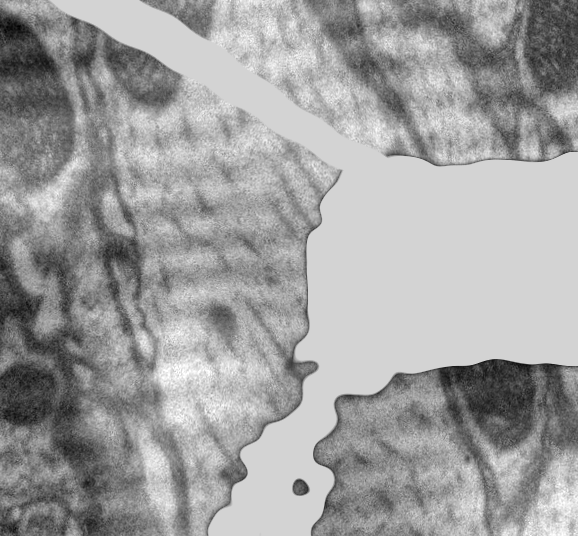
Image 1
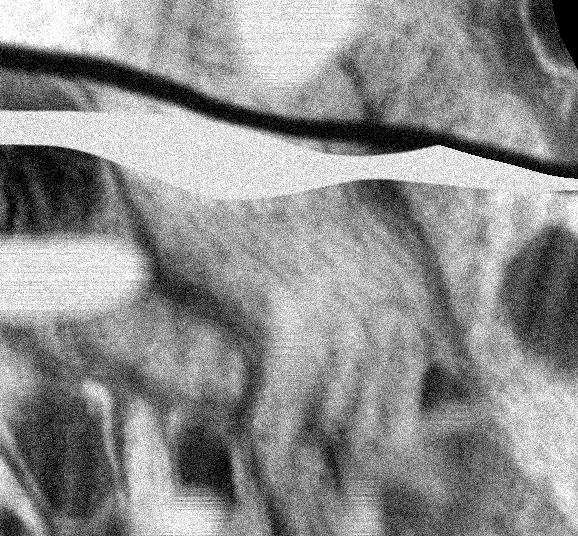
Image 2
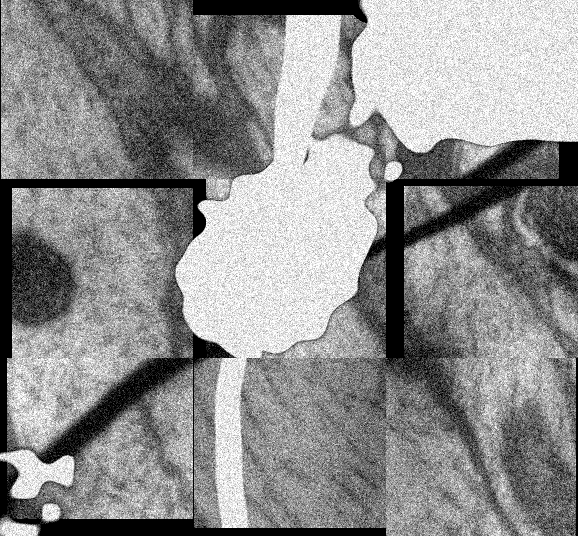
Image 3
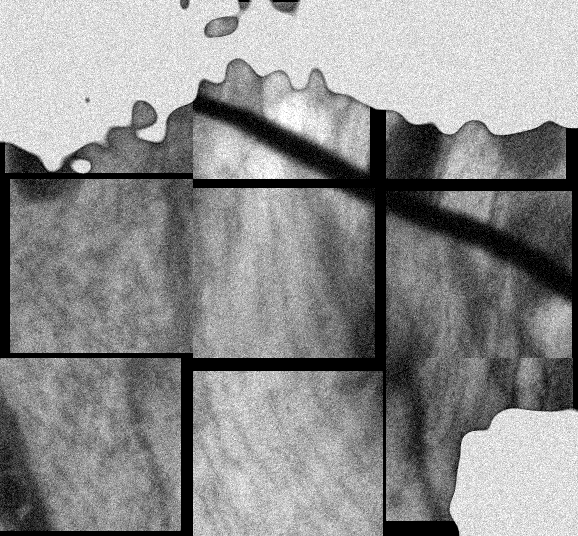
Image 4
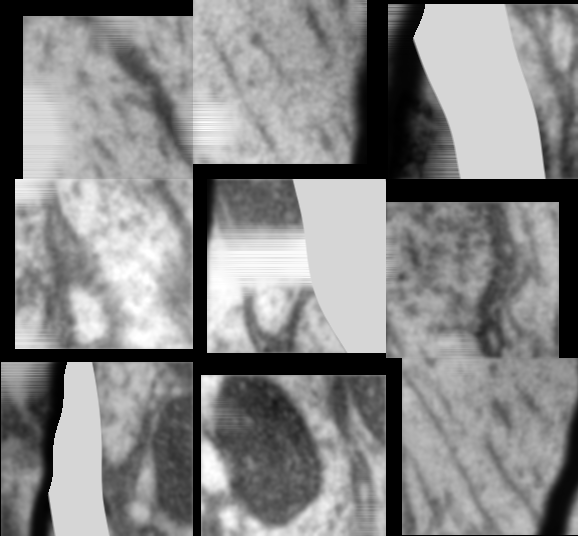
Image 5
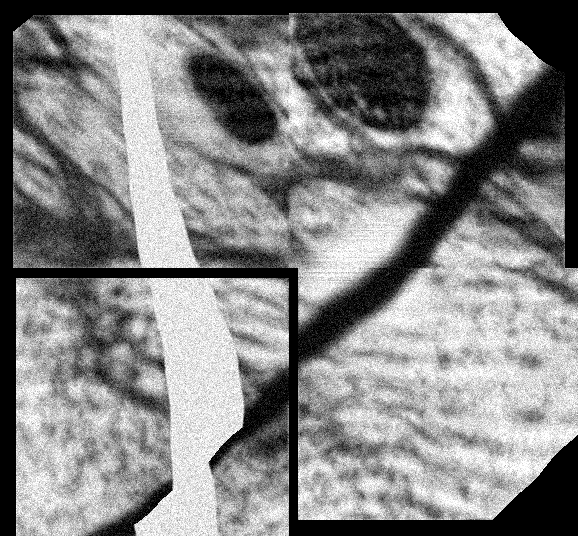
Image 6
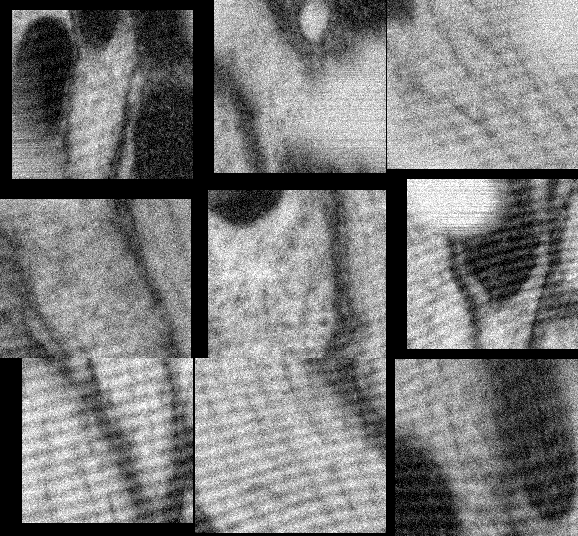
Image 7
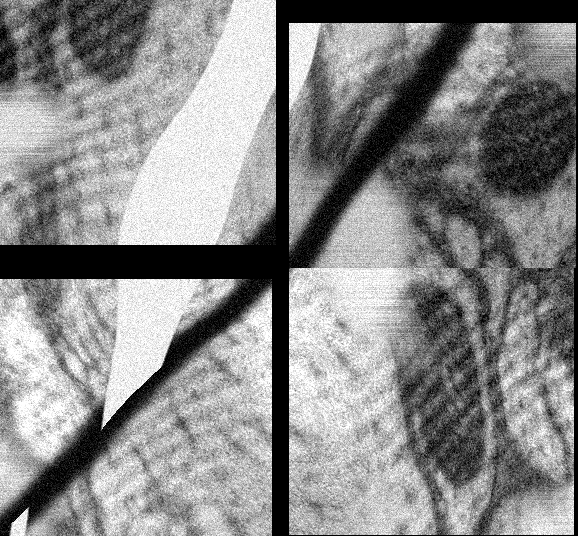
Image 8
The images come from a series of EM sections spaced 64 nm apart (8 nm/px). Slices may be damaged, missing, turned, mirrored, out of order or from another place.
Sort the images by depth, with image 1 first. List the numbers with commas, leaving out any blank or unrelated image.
1, 8, 5, 7, 2, 3, 4, 6

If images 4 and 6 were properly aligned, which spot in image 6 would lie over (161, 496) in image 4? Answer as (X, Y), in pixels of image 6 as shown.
(340, 448)

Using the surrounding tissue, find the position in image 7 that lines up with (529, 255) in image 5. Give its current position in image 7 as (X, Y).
(360, 306)

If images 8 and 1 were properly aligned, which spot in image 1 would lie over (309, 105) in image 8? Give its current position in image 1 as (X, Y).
(304, 20)

